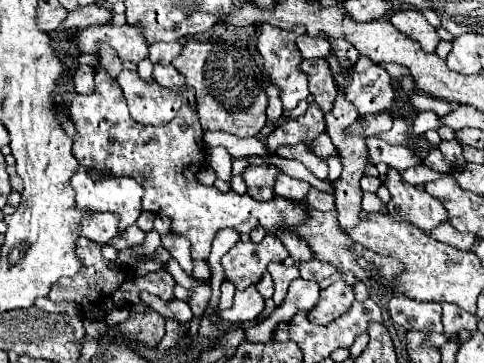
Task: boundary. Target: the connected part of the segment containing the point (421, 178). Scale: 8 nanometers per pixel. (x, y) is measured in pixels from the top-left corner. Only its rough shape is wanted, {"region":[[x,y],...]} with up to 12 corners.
{"region":[[420,165],[406,169],[400,177],[410,185],[440,179],[440,173]]}

